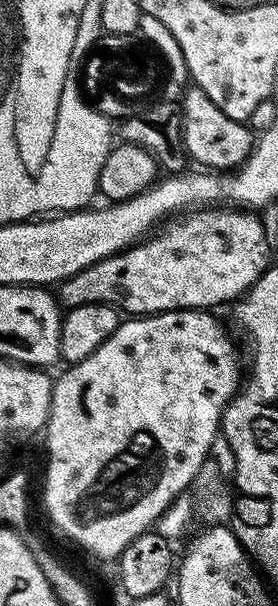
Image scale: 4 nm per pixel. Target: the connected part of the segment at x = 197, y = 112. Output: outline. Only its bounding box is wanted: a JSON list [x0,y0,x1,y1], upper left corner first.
[180,86,254,174]

